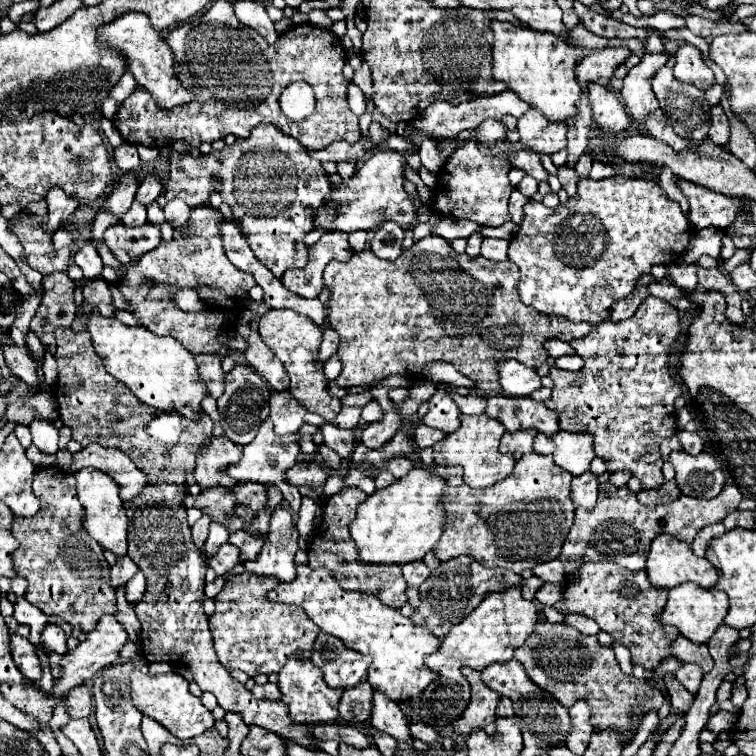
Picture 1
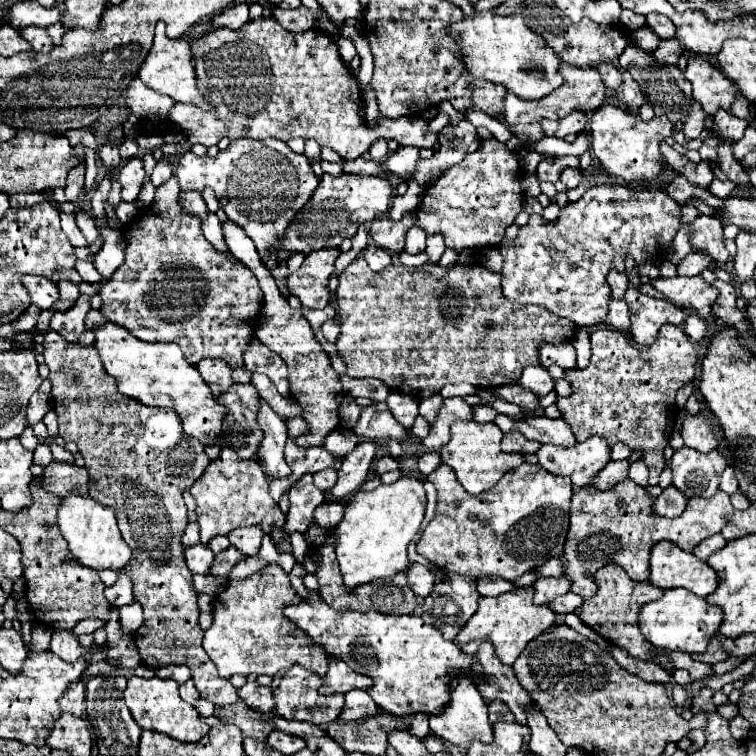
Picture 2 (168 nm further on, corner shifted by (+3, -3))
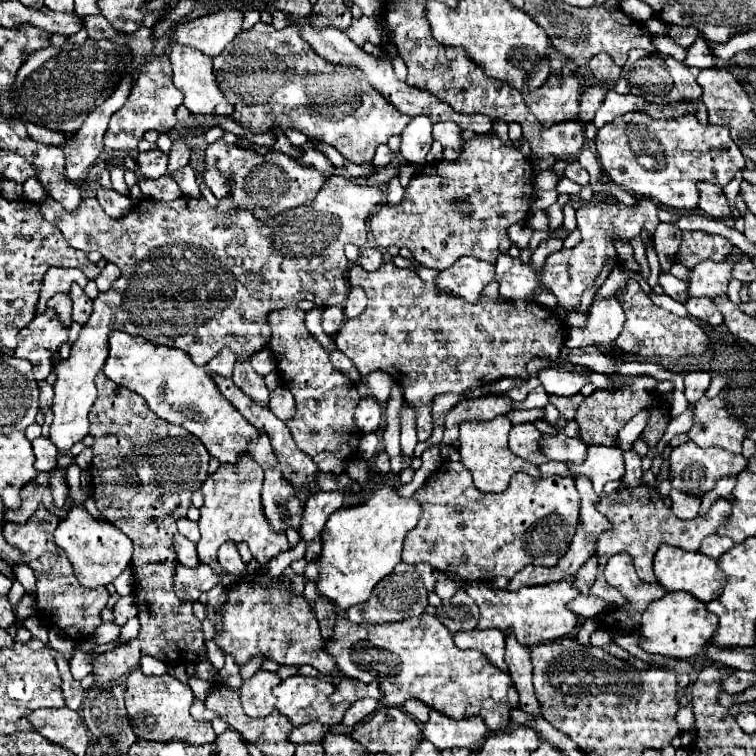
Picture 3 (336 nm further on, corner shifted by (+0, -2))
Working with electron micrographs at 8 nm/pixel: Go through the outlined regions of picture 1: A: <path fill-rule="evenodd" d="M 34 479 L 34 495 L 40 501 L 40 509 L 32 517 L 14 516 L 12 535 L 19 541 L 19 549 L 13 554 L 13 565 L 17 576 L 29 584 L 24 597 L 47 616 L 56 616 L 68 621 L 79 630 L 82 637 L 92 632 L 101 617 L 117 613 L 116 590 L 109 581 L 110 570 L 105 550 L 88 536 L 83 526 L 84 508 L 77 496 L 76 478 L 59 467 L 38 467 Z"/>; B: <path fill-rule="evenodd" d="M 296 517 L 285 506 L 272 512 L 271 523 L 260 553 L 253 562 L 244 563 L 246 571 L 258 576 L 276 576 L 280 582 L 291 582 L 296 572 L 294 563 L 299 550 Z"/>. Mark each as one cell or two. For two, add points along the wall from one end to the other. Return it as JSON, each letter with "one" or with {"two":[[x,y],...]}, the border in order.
{"A":"one","B":"one"}

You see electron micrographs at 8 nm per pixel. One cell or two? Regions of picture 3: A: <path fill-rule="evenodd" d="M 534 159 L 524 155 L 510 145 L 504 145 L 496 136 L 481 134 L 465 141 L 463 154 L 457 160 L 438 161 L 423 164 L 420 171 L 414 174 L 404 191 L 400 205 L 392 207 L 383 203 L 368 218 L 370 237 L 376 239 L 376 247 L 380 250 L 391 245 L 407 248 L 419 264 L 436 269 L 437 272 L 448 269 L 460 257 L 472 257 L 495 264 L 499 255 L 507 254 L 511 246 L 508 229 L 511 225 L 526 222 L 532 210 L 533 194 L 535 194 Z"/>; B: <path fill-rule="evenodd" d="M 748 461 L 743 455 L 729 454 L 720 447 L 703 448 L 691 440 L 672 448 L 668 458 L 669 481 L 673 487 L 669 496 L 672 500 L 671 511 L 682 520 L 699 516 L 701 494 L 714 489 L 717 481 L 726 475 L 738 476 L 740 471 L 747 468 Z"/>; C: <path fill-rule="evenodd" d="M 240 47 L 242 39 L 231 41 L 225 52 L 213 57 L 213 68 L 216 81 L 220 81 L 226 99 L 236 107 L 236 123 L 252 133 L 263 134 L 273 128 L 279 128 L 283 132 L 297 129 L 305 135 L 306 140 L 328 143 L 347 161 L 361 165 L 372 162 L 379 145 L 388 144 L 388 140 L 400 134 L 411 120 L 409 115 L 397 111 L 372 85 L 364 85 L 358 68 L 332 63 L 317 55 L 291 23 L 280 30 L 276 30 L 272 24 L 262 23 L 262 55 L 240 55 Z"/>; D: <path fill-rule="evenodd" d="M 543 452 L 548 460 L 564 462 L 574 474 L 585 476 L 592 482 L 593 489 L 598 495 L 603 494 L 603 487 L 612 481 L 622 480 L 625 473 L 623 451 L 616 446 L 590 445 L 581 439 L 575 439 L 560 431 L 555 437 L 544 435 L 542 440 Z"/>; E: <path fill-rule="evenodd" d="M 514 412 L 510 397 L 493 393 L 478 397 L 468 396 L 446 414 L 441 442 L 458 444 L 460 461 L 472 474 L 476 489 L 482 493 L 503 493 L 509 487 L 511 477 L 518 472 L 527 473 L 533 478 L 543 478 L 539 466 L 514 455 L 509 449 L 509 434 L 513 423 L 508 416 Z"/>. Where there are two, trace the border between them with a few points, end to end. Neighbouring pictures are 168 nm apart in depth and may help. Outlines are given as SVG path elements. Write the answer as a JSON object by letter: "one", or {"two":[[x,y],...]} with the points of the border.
{"A":"one","B":{"two":[[672,488],[686,492],[700,496]]},"C":"one","D":{"two":[[587,446],[586,456],[581,462],[566,463]]},"E":{"two":[[507,416],[499,415],[484,420],[465,421],[459,427],[458,443]]}}

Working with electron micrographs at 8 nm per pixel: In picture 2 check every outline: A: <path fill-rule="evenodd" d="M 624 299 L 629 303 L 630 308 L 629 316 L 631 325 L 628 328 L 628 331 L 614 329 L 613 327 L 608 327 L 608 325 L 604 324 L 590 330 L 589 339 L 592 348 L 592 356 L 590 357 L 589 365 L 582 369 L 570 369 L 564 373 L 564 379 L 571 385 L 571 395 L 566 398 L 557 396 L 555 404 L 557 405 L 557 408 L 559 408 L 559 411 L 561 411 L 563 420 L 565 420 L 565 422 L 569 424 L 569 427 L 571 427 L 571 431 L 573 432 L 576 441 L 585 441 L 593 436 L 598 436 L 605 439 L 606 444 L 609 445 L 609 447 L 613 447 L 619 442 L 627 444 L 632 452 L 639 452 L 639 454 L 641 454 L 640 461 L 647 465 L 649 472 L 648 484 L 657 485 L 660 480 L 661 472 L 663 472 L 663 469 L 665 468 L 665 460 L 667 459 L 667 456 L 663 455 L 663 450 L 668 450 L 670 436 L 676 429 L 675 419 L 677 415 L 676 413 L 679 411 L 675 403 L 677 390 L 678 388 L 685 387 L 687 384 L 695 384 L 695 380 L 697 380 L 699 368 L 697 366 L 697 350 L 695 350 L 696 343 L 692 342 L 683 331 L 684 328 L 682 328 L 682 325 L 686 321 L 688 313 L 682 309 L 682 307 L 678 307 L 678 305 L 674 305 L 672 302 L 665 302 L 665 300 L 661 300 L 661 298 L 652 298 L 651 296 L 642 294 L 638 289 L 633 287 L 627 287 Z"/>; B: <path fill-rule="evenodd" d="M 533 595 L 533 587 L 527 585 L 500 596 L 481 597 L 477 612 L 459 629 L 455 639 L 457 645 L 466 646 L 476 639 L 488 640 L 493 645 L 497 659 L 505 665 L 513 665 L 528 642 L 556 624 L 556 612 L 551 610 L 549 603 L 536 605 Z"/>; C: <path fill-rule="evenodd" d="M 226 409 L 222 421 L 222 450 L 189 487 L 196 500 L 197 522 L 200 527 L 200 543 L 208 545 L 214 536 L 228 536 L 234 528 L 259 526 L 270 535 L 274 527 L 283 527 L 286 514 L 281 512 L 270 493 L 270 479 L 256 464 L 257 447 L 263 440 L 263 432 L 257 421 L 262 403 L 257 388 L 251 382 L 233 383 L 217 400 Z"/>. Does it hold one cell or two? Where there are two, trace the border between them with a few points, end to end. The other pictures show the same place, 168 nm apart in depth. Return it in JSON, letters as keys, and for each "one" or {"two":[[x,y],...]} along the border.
{"A":{"two":[[681,325],[664,323],[649,344],[639,344],[628,331]]},"B":"one","C":{"two":[[223,446],[230,447],[241,458],[254,460]]}}

